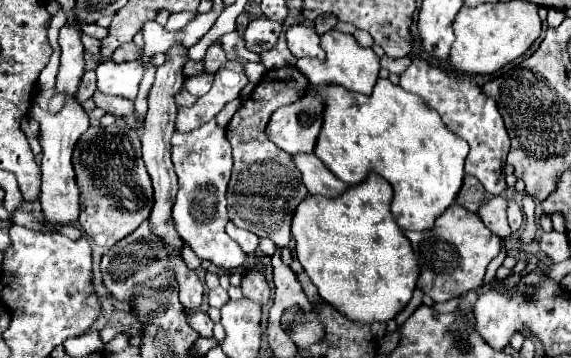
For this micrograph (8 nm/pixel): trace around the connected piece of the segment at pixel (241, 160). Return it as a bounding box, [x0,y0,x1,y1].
[227,66,309,246]

